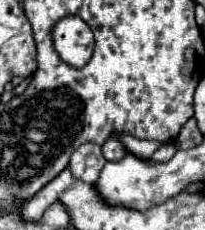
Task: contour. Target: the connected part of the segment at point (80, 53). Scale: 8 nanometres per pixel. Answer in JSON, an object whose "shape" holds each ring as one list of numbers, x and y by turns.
{"shape":[[67,16,57,22,53,42,61,60,75,68,83,68,93,54,93,32,77,16]]}

